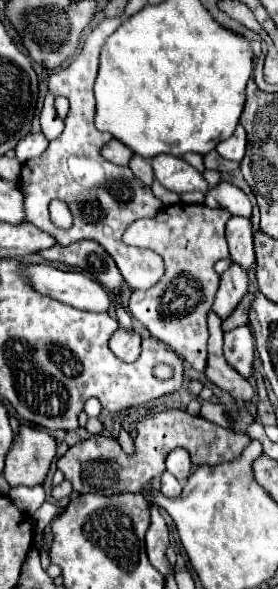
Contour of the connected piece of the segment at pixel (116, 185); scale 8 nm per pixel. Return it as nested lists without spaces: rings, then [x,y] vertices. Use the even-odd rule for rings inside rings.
[[[104,19],[88,37],[84,43],[82,53],[64,69],[58,73],[52,73],[48,79],[48,91],[54,97],[66,97],[70,101],[70,111],[64,121],[64,131],[60,137],[50,141],[48,149],[36,157],[30,159],[30,163],[22,165],[20,175],[20,187],[26,199],[26,215],[28,221],[32,221],[38,229],[54,235],[58,245],[70,245],[74,241],[90,239],[100,243],[116,261],[118,269],[122,271],[126,283],[130,289],[150,289],[164,271],[162,257],[156,255],[150,249],[142,247],[130,247],[122,241],[122,233],[128,229],[130,223],[142,219],[142,217],[154,217],[164,207],[160,199],[156,199],[144,183],[138,183],[134,179],[134,173],[130,167],[114,165],[100,157],[100,147],[108,143],[112,137],[110,133],[102,133],[94,125],[94,79],[98,73],[98,57],[100,47],[106,43],[106,37],[118,29],[122,19]],[[52,199],[62,199],[70,205],[74,215],[74,225],[70,229],[58,229],[48,219],[48,205]]]

